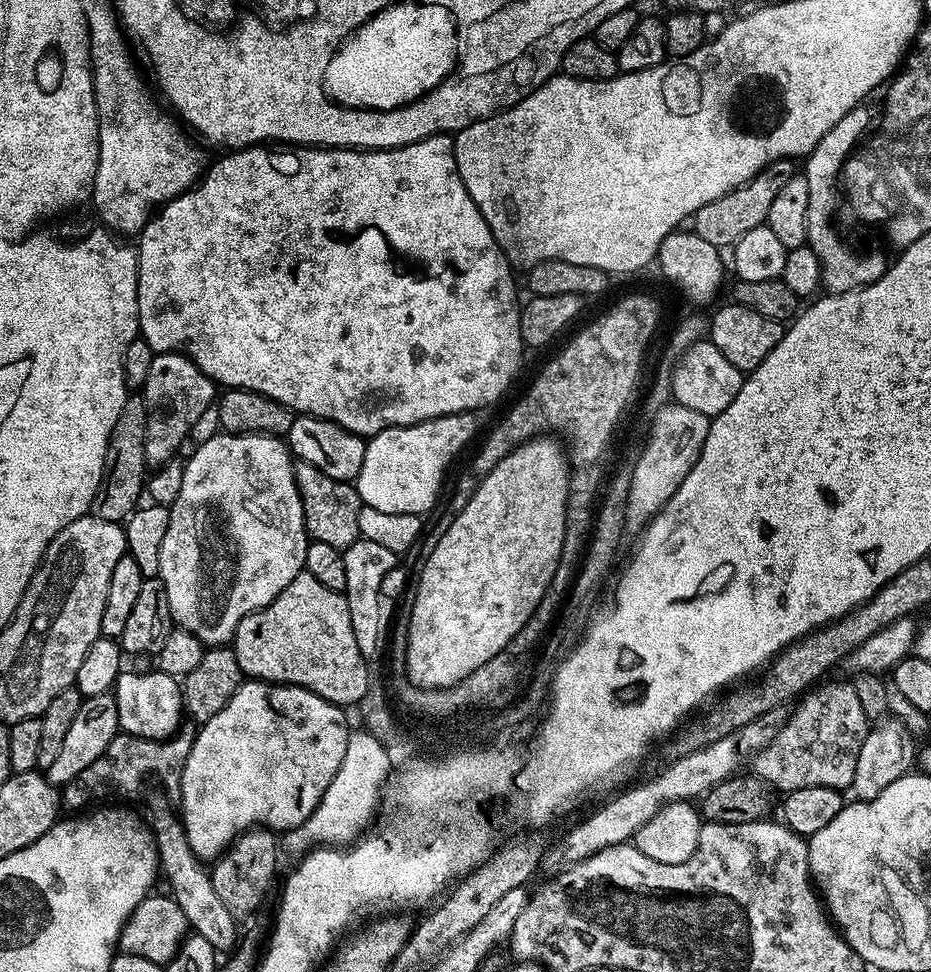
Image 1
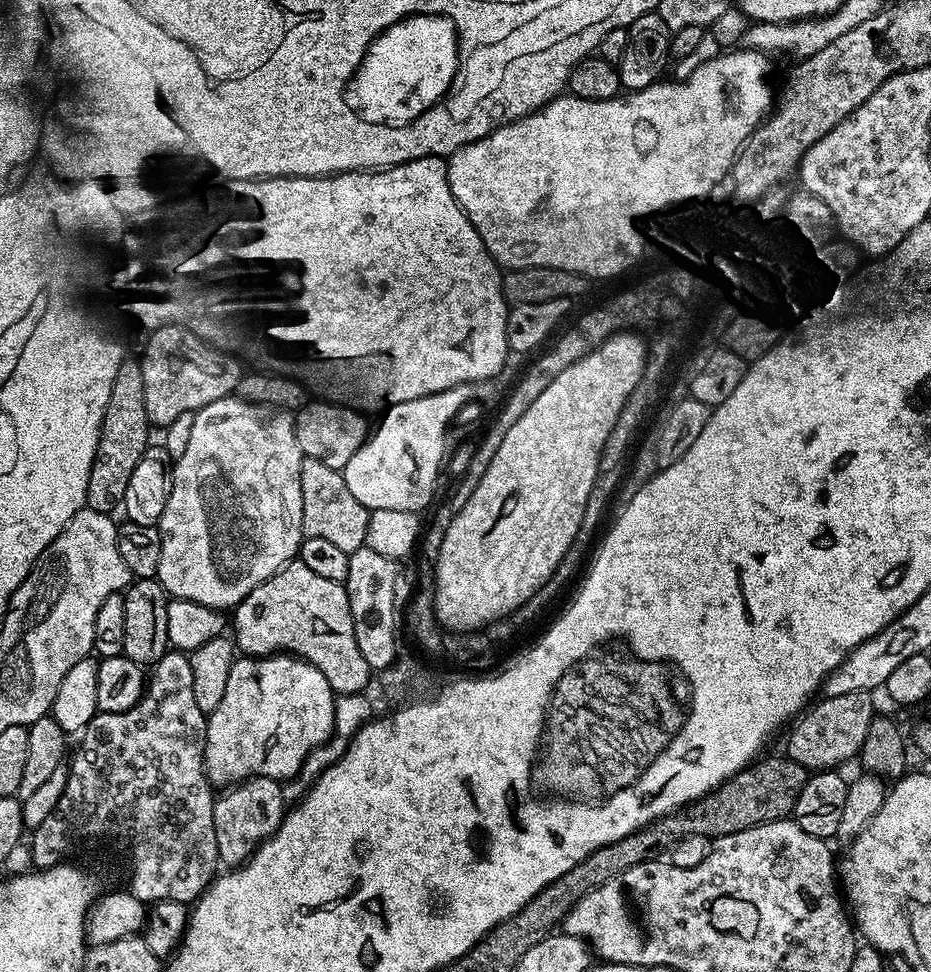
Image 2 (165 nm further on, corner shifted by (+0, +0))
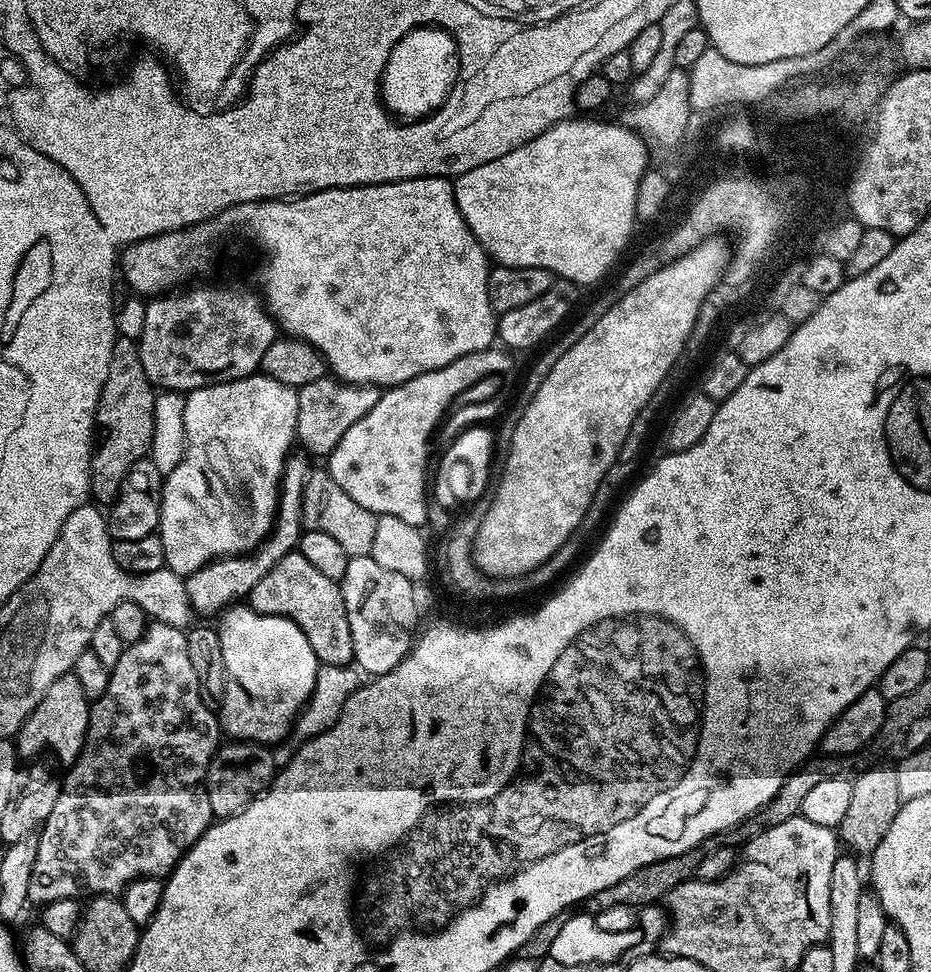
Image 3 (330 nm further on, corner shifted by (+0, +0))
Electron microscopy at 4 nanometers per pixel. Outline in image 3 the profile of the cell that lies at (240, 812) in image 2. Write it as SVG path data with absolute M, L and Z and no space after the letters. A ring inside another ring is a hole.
M251 740L221 743L212 756L206 781L213 817L233 816L250 806L250 802L257 800L271 786L277 771L276 753L271 747L253 744Z

